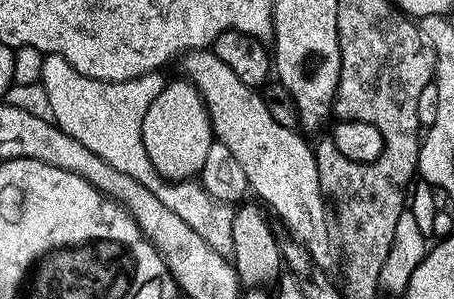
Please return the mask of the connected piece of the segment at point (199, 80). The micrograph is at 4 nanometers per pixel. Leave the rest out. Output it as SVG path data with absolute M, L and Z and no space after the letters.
M210 48L192 49L190 53L182 54L182 61L182 76L197 87L199 94L203 96L203 102L209 111L214 140L225 143L225 147L233 151L237 163L241 163L245 171L250 192L256 193L260 197L256 198L274 216L276 213L287 224L288 231L307 248L306 256L320 270L331 271L334 265L336 268L340 264L341 254L338 244L333 240L333 217L329 212L329 202L323 187L319 183L319 165L315 162L315 149L307 146L306 139L302 137L304 134L289 127L281 127L281 123L274 121L273 115L269 115L269 107L265 107L262 96L245 83L241 83L241 79L237 79L237 74L226 63L221 63L221 59L217 59L217 55Z

